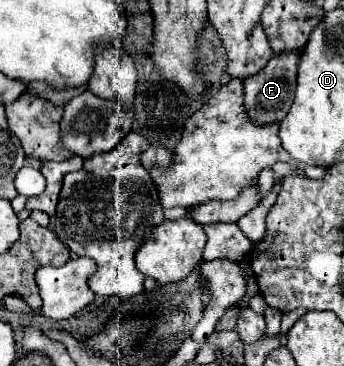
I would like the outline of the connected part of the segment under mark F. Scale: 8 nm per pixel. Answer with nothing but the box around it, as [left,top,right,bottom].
[241,51,301,125]

